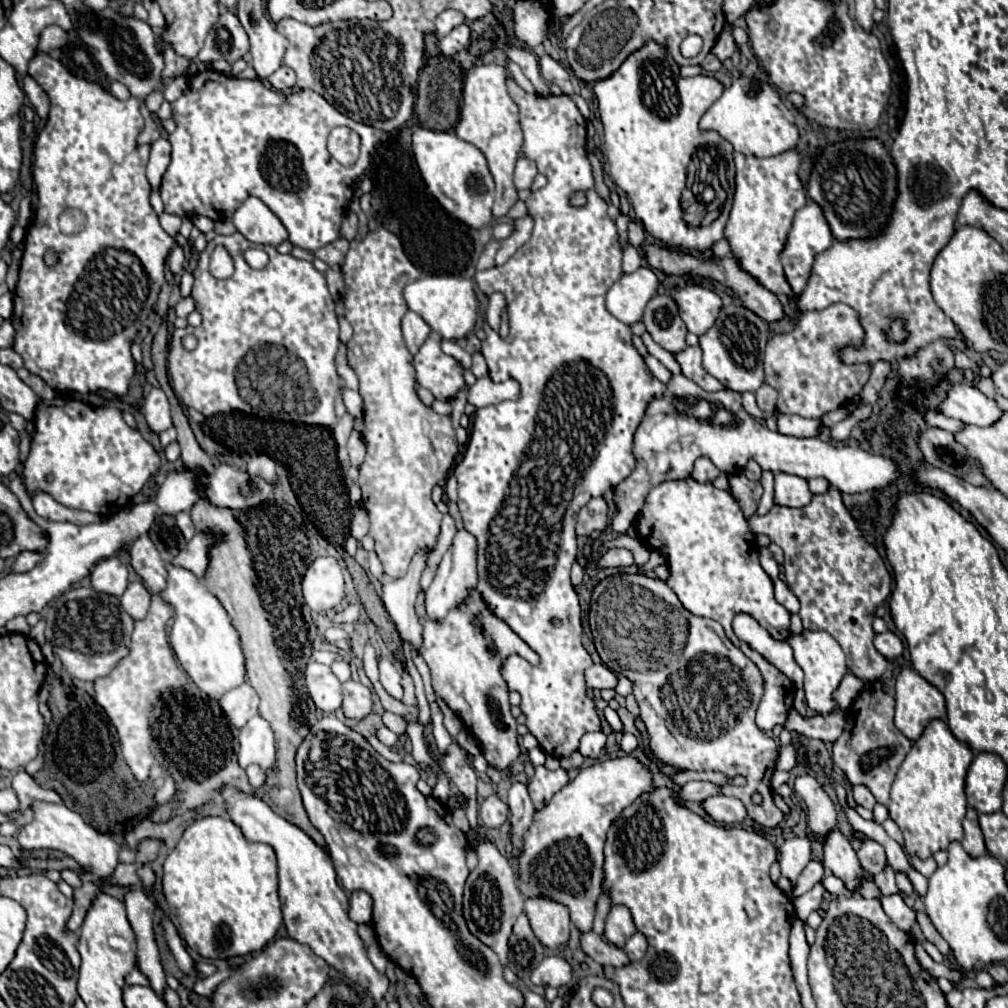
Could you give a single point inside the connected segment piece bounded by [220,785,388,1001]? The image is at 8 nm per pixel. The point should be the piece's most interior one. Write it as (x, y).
(315, 907)

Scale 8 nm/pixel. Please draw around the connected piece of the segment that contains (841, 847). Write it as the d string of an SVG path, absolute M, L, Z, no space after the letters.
M834 827L824 837L822 847L824 847L824 861L822 861L824 867L828 867L840 879L846 879L846 887L854 889L854 883L858 883L858 879L862 879L866 871L862 869L856 851L850 845L850 839L838 827Z

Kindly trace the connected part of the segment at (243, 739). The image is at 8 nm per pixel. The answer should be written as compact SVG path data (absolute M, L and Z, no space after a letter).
M260 715L252 717L240 731L238 763L242 769L246 769L252 763L258 765L262 771L270 771L276 767L274 733L266 719L262 719Z

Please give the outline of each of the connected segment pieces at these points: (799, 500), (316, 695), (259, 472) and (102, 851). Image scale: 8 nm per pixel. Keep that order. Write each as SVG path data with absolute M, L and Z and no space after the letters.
M778 473L774 475L774 501L784 507L804 507L810 503L812 493L808 489L808 481L790 475L790 473Z
M310 661L306 667L306 689L316 707L324 713L334 713L342 707L342 683L328 665Z
M254 455L248 461L248 473L272 483L272 479L276 477L276 463L268 455Z
M34 799L32 811L34 811L32 823L20 827L18 831L18 843L22 845L22 849L62 851L64 855L76 859L76 863L84 871L88 871L94 879L104 879L106 875L114 871L114 867L118 865L118 853L122 849L122 843L114 841L110 835L100 835L96 829L86 825L84 819L76 811L70 811L66 805Z

